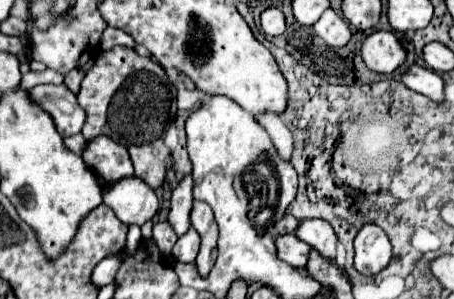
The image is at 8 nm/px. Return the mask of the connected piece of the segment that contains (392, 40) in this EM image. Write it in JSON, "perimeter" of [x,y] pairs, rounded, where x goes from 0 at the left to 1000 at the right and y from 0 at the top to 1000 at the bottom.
{"perimeter":[[[826,104],[822,117],[813,117],[800,144],[795,177],[804,217],[817,237],[848,251],[879,231],[896,197],[896,171],[888,144],[861,104]]]}

